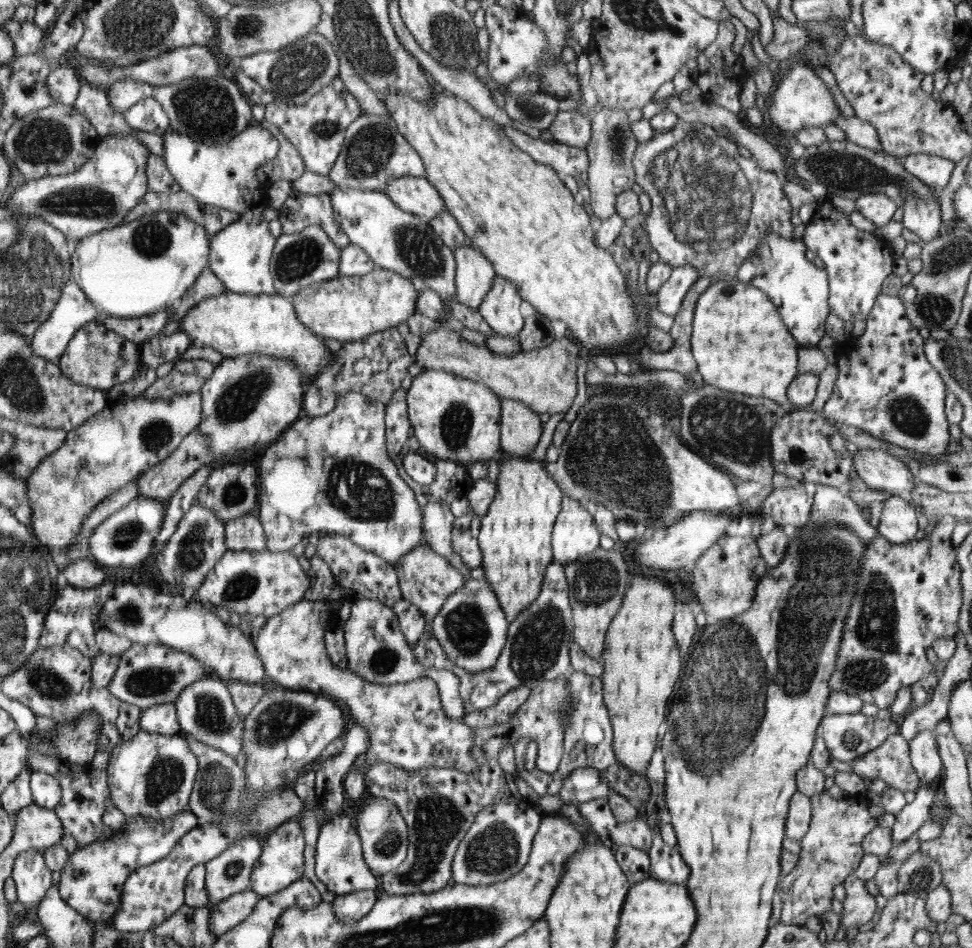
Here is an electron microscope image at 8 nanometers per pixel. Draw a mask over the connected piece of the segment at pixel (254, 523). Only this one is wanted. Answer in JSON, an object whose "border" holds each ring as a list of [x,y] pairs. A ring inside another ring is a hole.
{"border":[[[253,512],[226,522],[225,537],[229,550],[266,551],[266,533],[260,517]]]}

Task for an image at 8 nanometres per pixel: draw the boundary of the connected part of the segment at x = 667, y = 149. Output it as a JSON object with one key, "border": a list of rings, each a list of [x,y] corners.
{"border":[[[678,118],[677,123],[668,132],[655,131],[652,139],[638,143],[638,148],[634,151],[633,164],[635,170],[636,184],[642,187],[643,192],[650,196],[651,211],[646,217],[645,232],[651,247],[656,250],[659,262],[668,264],[671,268],[682,268],[682,266],[692,266],[696,268],[698,276],[714,276],[714,278],[735,280],[737,276],[737,267],[744,260],[756,254],[758,246],[765,240],[767,233],[780,235],[781,238],[794,240],[795,226],[792,225],[792,206],[788,196],[784,193],[784,183],[780,181],[779,175],[776,173],[764,170],[750,157],[743,153],[743,147],[738,144],[737,139],[730,137],[730,134],[722,132],[722,130],[714,129],[710,125],[705,125],[694,121],[685,121]]]}

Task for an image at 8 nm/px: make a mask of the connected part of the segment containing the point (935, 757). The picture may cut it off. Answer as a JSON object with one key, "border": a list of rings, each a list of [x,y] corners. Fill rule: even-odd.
{"border":[[[924,730],[909,741],[910,760],[912,768],[918,774],[920,781],[932,780],[942,772],[942,760],[938,752],[936,730]]]}

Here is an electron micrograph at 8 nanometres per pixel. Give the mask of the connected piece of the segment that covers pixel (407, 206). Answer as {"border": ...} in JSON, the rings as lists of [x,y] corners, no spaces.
{"border":[[[425,176],[394,178],[386,186],[386,194],[402,210],[418,215],[424,219],[436,218],[446,209],[445,199]]]}

